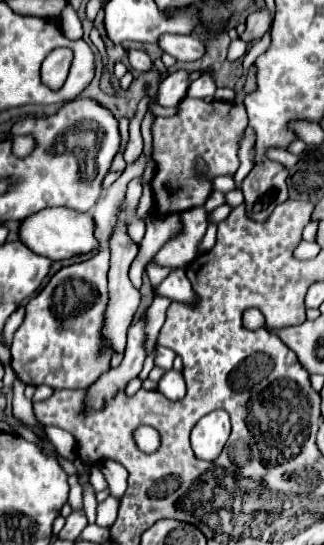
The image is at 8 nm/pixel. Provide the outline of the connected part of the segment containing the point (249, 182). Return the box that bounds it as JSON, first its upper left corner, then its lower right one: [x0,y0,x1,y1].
[241,161,289,221]

